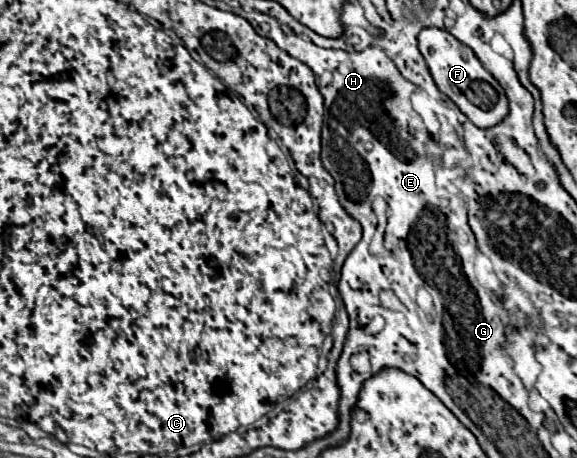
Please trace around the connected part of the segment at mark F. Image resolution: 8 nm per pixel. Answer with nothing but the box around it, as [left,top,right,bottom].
[419,28,509,128]

